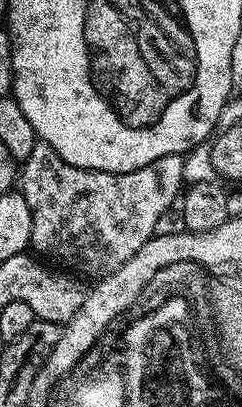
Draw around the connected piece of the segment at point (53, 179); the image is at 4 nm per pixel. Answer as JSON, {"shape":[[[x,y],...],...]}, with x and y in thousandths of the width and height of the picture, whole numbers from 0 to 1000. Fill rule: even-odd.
{"shape":[[[157,346],[132,383],[95,393],[74,420],[74,467],[107,484],[107,504],[124,504],[128,614],[186,639],[219,636],[198,639],[219,649],[252,646],[231,651],[318,678],[368,676],[380,690],[409,690],[434,676],[471,671],[645,577],[653,533],[702,514],[719,489],[752,477],[769,450],[760,388],[756,381],[653,386],[653,396],[620,396],[620,405],[587,405],[587,415],[554,415],[537,425],[376,420],[256,396],[256,386],[240,386],[207,356]]]}

